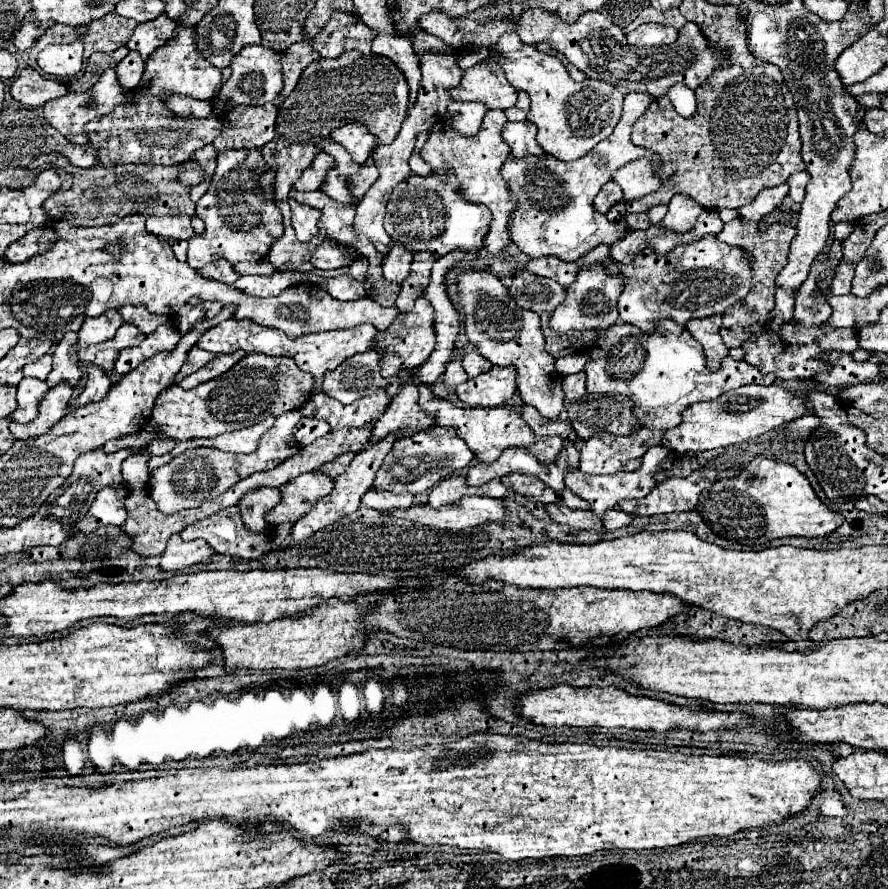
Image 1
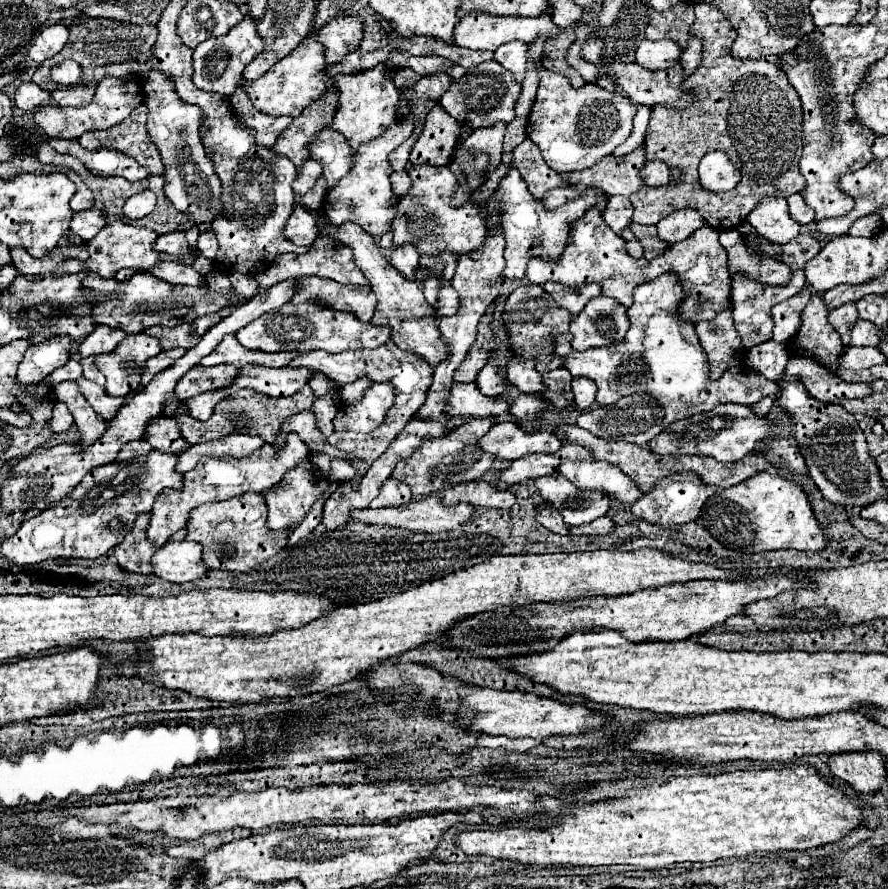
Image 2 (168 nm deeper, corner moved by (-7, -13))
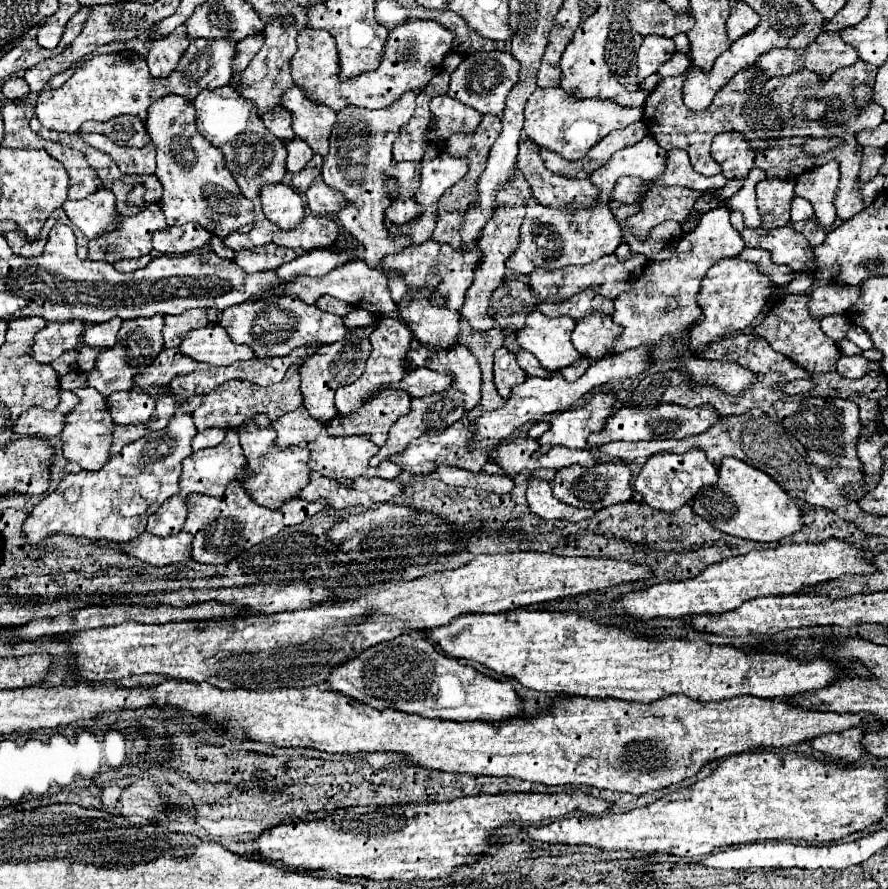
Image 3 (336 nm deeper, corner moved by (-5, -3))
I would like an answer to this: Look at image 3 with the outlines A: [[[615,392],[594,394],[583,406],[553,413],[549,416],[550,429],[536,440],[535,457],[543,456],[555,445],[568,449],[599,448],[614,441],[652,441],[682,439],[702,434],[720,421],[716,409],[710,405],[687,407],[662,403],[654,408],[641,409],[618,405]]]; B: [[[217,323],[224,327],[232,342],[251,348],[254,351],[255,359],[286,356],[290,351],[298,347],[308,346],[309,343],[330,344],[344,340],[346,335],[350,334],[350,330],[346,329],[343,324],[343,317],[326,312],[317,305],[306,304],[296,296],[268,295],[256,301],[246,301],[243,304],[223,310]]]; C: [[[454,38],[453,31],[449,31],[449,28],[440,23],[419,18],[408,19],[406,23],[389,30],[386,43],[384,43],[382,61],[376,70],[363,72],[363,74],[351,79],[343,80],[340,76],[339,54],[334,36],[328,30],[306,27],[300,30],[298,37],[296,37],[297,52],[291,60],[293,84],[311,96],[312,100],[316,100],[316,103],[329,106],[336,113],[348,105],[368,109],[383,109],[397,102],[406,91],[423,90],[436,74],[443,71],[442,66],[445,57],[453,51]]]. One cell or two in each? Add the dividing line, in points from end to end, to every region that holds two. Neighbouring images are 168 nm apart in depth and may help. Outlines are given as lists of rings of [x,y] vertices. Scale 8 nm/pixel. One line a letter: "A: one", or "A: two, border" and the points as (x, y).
A: two, border (618, 405), (605, 419), (602, 427), (594, 431), (586, 439), (587, 447)
B: one
C: one

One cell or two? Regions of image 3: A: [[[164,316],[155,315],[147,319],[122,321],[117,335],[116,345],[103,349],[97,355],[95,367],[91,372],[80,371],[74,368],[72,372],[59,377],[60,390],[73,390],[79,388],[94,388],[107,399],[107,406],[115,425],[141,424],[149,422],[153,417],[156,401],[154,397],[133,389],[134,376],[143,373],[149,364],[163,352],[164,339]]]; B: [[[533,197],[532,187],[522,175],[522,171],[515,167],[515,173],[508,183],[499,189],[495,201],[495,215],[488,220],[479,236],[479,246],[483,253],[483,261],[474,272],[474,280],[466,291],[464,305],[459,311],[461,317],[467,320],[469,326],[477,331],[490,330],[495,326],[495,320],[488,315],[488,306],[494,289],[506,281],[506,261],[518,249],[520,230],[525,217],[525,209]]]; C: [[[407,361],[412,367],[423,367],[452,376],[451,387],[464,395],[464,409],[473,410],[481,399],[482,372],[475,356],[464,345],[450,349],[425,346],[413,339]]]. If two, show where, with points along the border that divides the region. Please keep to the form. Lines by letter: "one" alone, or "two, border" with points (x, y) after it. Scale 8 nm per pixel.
A: two, border (132, 389), (114, 391), (107, 399)
B: one
C: one

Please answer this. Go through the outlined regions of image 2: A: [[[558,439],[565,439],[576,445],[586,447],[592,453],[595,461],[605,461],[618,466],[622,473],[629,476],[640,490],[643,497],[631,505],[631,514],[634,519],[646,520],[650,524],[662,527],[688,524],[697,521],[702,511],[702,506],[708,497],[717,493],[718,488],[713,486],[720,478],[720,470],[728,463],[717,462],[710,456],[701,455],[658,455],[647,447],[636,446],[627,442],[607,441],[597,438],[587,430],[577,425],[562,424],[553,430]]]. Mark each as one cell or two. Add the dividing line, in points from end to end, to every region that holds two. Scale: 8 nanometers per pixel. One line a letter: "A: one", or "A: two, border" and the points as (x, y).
A: two, border (712, 485), (703, 482), (693, 472), (674, 473), (660, 479), (649, 491), (643, 493)

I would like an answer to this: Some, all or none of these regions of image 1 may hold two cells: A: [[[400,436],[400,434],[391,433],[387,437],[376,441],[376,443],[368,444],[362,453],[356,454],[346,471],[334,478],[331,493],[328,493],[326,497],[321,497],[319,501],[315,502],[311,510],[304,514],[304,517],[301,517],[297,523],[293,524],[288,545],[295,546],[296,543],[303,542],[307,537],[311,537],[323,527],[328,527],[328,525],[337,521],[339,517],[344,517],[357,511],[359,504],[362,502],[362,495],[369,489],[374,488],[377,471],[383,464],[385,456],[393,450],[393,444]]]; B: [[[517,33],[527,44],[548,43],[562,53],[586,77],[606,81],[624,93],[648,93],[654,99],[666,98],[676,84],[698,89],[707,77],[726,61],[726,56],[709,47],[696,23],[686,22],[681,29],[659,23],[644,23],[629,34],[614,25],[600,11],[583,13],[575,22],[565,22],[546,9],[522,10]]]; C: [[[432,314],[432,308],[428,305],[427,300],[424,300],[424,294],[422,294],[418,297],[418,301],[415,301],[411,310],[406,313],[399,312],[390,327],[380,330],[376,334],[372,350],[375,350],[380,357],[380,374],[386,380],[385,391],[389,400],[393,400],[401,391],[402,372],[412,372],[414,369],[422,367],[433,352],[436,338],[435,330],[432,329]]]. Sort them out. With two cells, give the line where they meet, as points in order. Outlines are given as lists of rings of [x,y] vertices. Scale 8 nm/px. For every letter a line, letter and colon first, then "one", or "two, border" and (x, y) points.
A: one
B: two, border (678, 29), (676, 38), (668, 45), (637, 46), (629, 43), (626, 40), (626, 35)
C: one

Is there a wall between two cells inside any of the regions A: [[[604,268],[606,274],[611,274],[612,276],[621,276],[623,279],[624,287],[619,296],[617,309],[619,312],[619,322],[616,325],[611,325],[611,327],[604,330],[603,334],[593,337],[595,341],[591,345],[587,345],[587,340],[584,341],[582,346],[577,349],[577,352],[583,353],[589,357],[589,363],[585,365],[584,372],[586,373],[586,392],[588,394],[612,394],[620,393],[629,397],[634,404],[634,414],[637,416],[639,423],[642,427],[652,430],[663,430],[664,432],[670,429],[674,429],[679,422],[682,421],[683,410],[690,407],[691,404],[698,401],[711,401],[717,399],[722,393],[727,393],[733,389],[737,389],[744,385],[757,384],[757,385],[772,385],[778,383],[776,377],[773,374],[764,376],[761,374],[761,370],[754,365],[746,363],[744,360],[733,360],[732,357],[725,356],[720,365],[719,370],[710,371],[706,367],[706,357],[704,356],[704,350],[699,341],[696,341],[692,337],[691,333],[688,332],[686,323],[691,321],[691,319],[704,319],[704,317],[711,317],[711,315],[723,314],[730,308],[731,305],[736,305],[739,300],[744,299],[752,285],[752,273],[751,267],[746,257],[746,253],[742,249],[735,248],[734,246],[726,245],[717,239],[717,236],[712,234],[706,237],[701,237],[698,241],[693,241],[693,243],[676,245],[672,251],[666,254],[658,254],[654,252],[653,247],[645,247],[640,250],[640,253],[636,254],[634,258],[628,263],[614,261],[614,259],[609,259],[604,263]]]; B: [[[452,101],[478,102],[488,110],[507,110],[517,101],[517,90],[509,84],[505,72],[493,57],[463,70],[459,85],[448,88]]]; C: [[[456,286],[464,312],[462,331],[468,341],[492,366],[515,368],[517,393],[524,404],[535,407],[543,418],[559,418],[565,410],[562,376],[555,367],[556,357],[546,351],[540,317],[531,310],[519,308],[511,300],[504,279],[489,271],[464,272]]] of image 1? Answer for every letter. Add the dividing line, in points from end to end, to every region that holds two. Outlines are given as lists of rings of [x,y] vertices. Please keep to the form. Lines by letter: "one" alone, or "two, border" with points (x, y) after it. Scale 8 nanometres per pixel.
A: two, border (619, 322), (634, 324), (647, 332), (650, 332), (661, 318), (671, 318), (685, 325)
B: one
C: one

